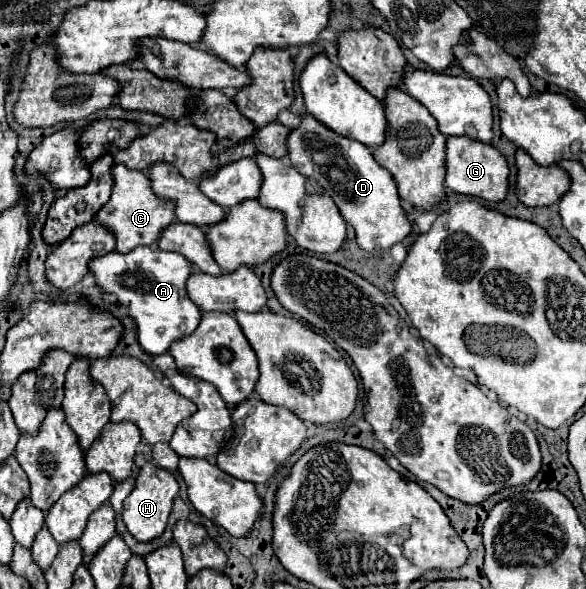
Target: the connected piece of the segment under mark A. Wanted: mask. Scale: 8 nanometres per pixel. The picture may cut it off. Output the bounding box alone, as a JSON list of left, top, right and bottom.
[89,247,201,355]

